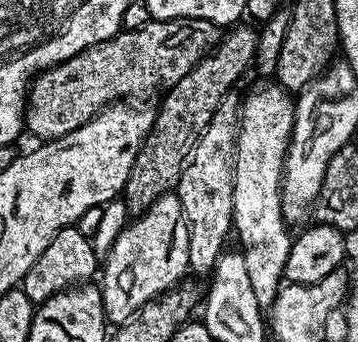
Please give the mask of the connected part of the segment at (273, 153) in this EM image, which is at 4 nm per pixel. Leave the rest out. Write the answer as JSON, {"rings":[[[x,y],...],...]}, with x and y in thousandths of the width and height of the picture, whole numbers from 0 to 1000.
{"rings":[[[729,234],[715,243],[721,251],[707,251],[696,263],[696,278],[687,287],[676,284],[668,298],[668,354],[662,363],[662,439],[651,450],[651,673],[656,696],[673,705],[668,740],[679,749],[679,772],[690,772],[690,810],[701,819],[701,842],[712,854],[712,877],[721,895],[749,901],[763,892],[768,865],[777,848],[791,833],[796,807],[796,775],[802,772],[802,737],[813,705],[813,684],[804,684],[802,652],[791,620],[785,617],[785,506],[796,497],[796,447],[807,442],[807,401],[818,392],[818,316],[824,307],[821,289],[813,284],[810,266],[796,263],[771,237]]]}

